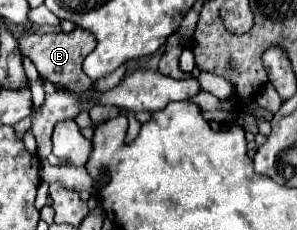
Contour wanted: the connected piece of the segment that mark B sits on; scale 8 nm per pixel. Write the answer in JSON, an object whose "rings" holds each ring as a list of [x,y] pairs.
{"rings":[[[75,28],[73,32],[61,34],[25,34],[19,38],[19,50],[23,56],[29,56],[39,70],[39,76],[51,80],[55,86],[67,86],[73,92],[83,92],[93,86],[87,80],[87,74],[81,70],[81,62],[95,48],[95,36],[85,28]]]}

